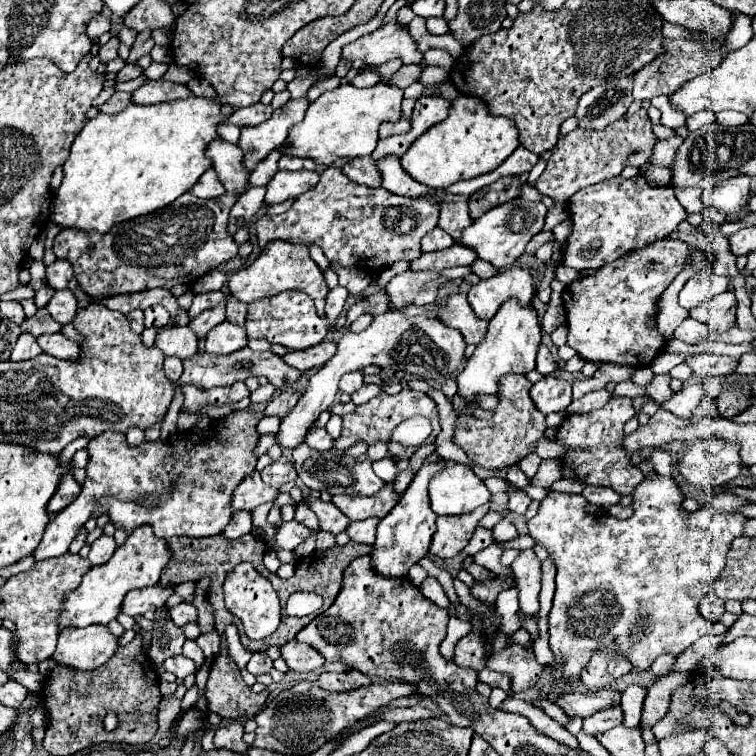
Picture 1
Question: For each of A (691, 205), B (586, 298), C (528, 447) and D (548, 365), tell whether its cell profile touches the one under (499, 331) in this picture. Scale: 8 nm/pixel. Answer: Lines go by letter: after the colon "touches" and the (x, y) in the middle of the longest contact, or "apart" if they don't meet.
A: apart
B: apart
C: touches (505, 374)
D: touches (535, 356)

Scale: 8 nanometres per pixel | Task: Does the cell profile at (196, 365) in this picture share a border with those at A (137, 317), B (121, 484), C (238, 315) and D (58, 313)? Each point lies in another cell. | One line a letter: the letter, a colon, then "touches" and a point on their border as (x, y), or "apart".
A: apart
B: apart
C: apart
D: apart

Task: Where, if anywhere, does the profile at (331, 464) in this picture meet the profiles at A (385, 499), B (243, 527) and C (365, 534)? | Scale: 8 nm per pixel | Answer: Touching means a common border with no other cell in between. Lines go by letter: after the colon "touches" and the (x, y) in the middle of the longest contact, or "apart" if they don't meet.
A: touches (359, 494)
B: apart
C: apart

